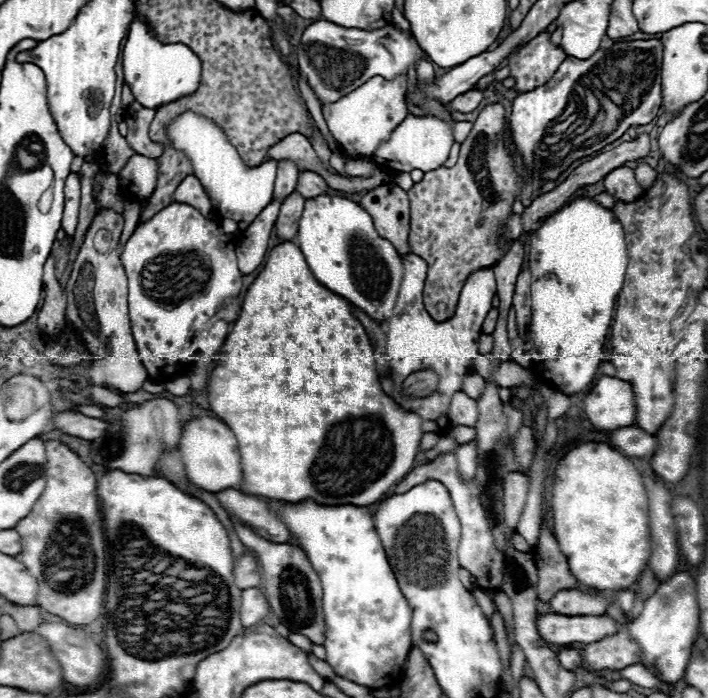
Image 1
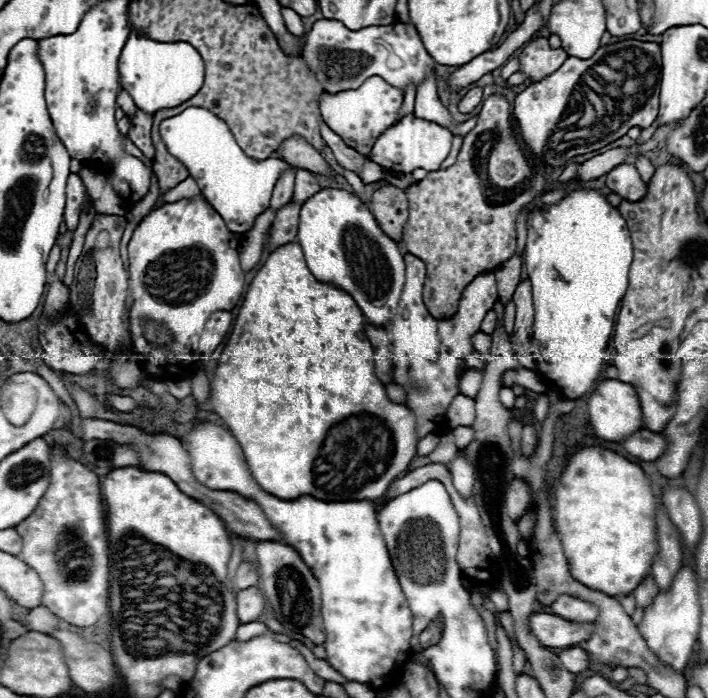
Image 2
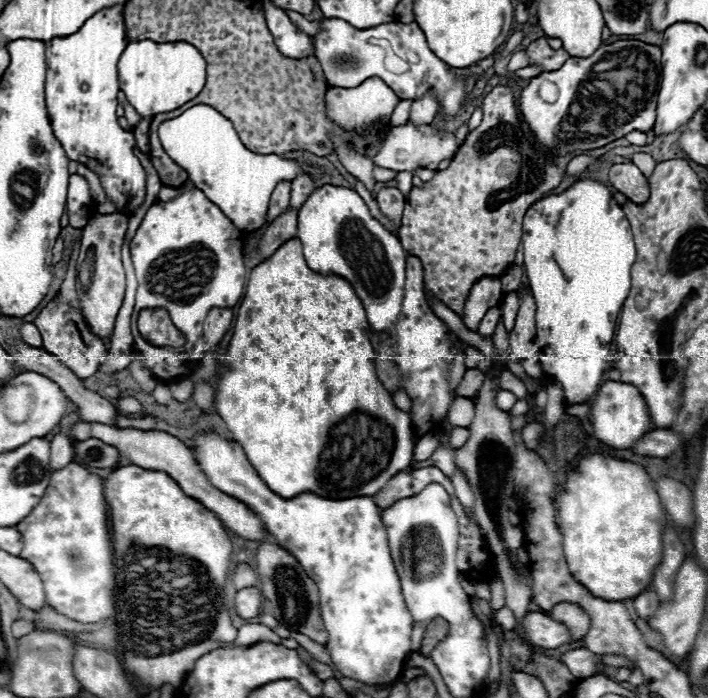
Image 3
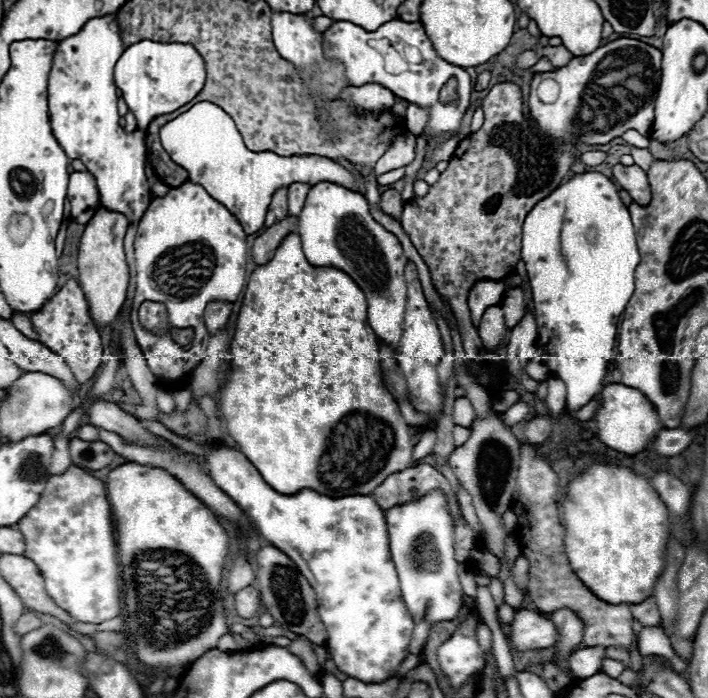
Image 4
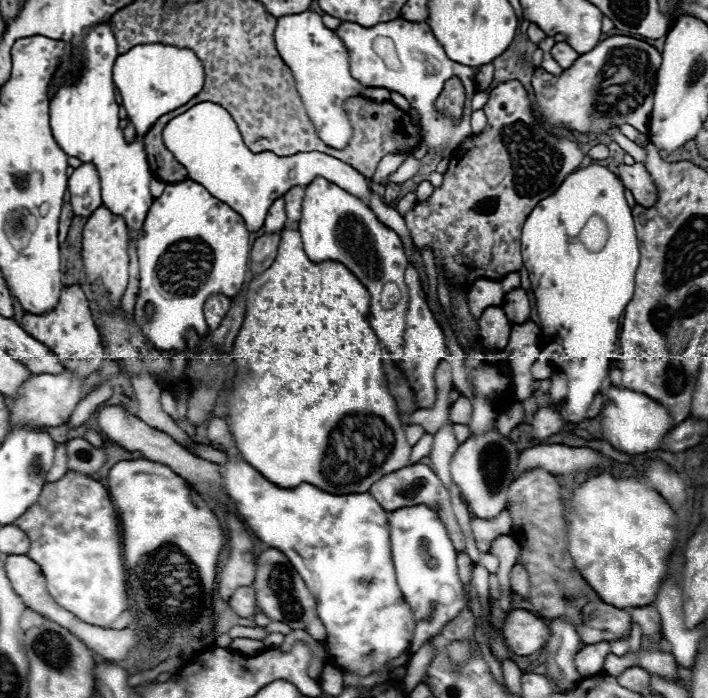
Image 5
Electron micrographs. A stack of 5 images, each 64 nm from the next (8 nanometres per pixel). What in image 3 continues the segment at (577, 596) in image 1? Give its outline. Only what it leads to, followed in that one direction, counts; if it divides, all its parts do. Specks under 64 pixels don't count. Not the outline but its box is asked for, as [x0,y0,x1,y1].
[550,602,590,640]

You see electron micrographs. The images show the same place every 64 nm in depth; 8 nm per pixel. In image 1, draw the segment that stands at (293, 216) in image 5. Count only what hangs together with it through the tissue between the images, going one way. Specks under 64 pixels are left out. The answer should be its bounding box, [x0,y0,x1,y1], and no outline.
[296,172,330,198]

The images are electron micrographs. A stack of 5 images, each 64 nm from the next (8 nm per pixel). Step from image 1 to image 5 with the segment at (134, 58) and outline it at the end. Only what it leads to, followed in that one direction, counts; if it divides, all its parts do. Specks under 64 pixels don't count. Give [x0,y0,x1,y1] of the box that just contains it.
[114,44,204,136]

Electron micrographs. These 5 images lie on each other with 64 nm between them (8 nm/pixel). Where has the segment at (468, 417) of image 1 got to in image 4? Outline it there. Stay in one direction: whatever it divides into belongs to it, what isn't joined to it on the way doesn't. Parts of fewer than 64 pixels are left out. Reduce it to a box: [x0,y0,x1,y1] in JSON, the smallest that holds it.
[452,398,474,428]

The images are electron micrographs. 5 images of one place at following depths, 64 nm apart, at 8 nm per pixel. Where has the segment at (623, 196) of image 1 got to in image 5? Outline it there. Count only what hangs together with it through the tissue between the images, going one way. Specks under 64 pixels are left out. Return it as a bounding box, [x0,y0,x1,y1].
[616,162,658,208]

